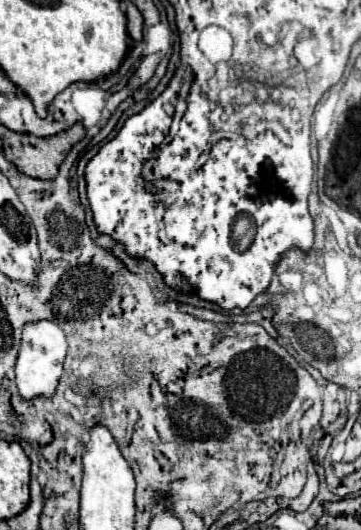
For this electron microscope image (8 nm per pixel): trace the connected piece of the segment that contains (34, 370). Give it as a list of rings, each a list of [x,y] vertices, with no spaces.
[[[38,320],[26,324],[22,330],[22,344],[16,360],[16,384],[22,398],[30,400],[34,396],[52,396],[58,378],[62,374],[62,362],[66,356],[66,336],[64,332],[50,320]]]

